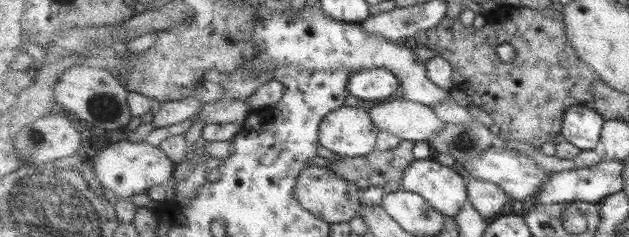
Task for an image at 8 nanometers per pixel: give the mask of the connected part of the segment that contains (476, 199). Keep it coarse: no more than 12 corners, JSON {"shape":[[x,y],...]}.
{"shape":[[467,176],[470,202],[485,217],[513,200],[493,181]]}

